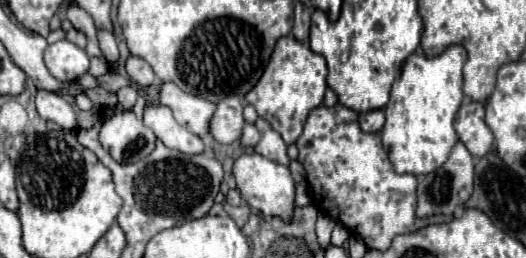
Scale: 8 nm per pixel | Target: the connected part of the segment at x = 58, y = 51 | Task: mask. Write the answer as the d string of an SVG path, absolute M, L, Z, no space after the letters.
M68 39L48 45L44 51L44 61L48 71L60 81L76 81L90 69L90 57L86 51Z

